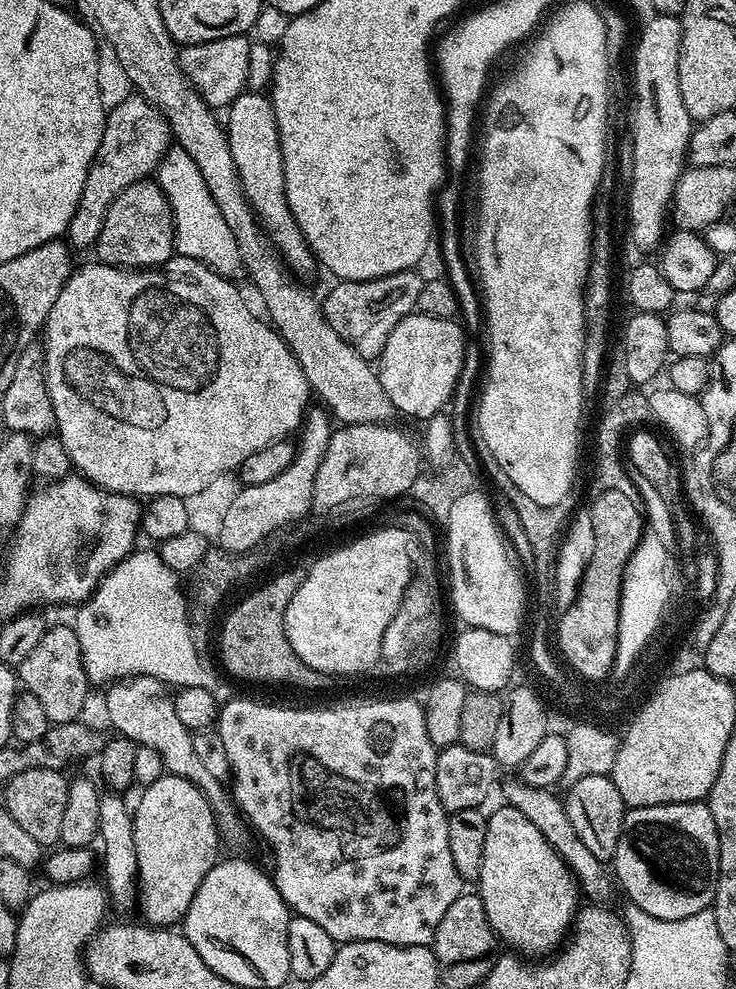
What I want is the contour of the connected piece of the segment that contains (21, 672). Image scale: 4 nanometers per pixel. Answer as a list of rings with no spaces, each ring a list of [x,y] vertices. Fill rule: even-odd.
[[[64,624],[45,627],[38,644],[18,665],[18,680],[23,691],[38,698],[49,725],[65,726],[79,721],[82,716],[80,711],[88,700],[90,681],[88,671],[84,668],[84,655],[75,627],[68,625],[67,628]]]

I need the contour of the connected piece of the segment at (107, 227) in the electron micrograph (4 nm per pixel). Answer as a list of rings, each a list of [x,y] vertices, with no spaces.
[[[155,179],[139,180],[122,194],[110,206],[106,222],[102,222],[102,234],[98,234],[94,245],[95,259],[102,264],[111,264],[113,268],[125,270],[147,270],[158,268],[172,259],[176,233],[172,230],[172,208],[164,191]]]

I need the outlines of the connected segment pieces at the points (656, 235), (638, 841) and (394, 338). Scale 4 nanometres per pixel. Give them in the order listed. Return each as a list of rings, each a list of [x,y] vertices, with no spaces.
[[[656,14],[652,19],[645,19],[642,26],[644,26],[644,29],[641,30],[640,41],[636,44],[636,113],[632,116],[632,149],[630,149],[632,158],[630,178],[632,178],[632,185],[628,188],[628,220],[632,223],[633,242],[640,248],[654,247],[653,249],[655,249],[666,236],[664,224],[666,228],[666,219],[669,217],[672,202],[672,191],[676,189],[676,183],[678,182],[680,173],[685,171],[686,168],[688,139],[692,137],[694,121],[692,115],[686,110],[686,102],[682,102],[682,90],[678,90],[678,58],[680,57],[680,43],[682,42],[682,26],[680,25],[679,19],[675,16]]]
[[[704,802],[628,808],[624,813],[622,834],[618,838],[615,864],[615,879],[618,884],[620,879],[627,899],[654,918],[690,918],[690,914],[698,914],[698,910],[711,908],[720,873],[720,832],[716,829],[714,814]]]
[[[413,314],[402,318],[378,357],[378,375],[382,390],[390,398],[393,409],[404,416],[417,416],[420,422],[437,415],[452,396],[460,371],[464,368],[464,336],[466,332],[456,320],[443,320]]]

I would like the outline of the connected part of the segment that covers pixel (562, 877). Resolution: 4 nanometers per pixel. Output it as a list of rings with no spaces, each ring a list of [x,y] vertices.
[[[511,806],[503,807],[504,808],[496,808],[493,812],[489,811],[487,813],[488,824],[486,826],[485,846],[482,850],[481,870],[478,877],[478,883],[480,883],[480,888],[478,887],[478,895],[482,898],[482,902],[486,906],[486,918],[490,918],[490,926],[501,941],[505,940],[506,943],[513,944],[513,946],[516,947],[513,949],[519,950],[524,954],[546,954],[549,953],[546,951],[550,948],[553,947],[552,949],[555,949],[557,945],[561,943],[561,940],[565,937],[566,931],[569,929],[569,926],[578,911],[578,903],[576,904],[578,885],[572,872],[565,867],[564,860],[553,851],[550,844],[546,842],[546,838],[542,838],[542,830],[538,830],[538,826],[534,826],[534,822],[530,822],[530,818],[523,816],[518,809]]]

